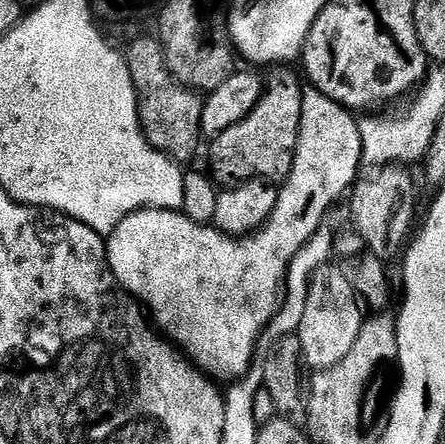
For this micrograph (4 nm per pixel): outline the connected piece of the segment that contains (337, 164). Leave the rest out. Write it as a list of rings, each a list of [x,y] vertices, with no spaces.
[[[309,85],[301,92],[300,103],[300,129],[299,141],[297,142],[297,156],[293,162],[293,173],[288,175],[280,184],[277,193],[277,204],[271,213],[271,217],[258,231],[254,231],[252,235],[243,235],[234,237],[224,235],[212,225],[204,223],[196,223],[191,221],[181,211],[154,211],[152,209],[142,209],[133,215],[128,215],[123,222],[113,230],[113,234],[107,239],[107,267],[112,271],[113,278],[117,280],[117,286],[126,296],[132,297],[147,312],[148,318],[155,324],[156,330],[168,342],[176,345],[191,360],[194,367],[201,368],[210,379],[214,381],[236,381],[242,379],[248,372],[249,368],[254,366],[253,350],[257,347],[257,338],[260,337],[261,331],[266,330],[270,320],[276,314],[279,306],[279,300],[283,295],[283,284],[285,276],[289,274],[289,266],[295,257],[295,253],[299,253],[299,249],[303,249],[303,245],[307,245],[307,241],[311,241],[311,237],[315,237],[315,233],[326,222],[325,214],[328,213],[329,207],[333,207],[337,203],[337,199],[344,200],[347,192],[356,184],[359,178],[357,170],[363,167],[361,154],[363,153],[363,141],[359,129],[360,122],[356,116],[335,101],[331,101],[329,97],[322,91]]]

